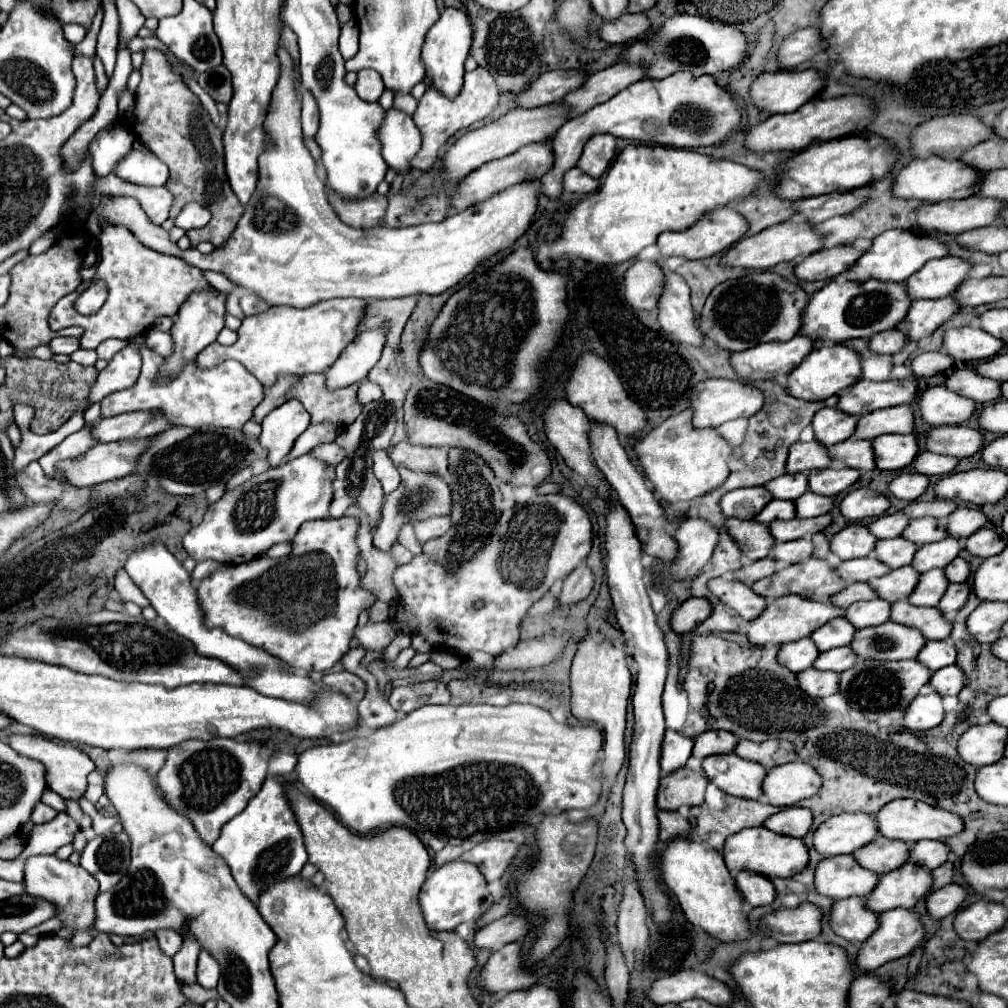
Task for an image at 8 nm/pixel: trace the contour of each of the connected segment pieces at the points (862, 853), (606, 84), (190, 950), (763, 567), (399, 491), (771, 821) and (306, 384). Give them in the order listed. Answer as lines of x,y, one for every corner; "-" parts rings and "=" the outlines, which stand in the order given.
876,836
868,846
862,846
852,856
866,870
872,870
876,874
886,874
888,870
896,870
900,868
900,864
908,862
908,850
910,844
906,842
=
614,64
606,70
600,70
596,74
590,74
584,84
580,84
580,88
576,88
572,94
566,94
560,102
568,102
572,106
572,110
576,110
576,114
572,116
580,116
584,114
586,110
594,108
596,104
602,104
606,100
610,100
612,96
616,96
620,90
624,90
626,86
630,86
632,82
638,82
644,78
644,68
642,66
636,66
636,64
=
188,930
182,932
182,940
184,940
184,946
176,952
176,958
172,958
174,960
174,972
182,982
194,984
200,944
196,942
196,938
192,938
192,934
188,934
=
762,558
756,560
748,566
742,566
740,570
736,570
736,580
744,582
744,584
754,584
756,580
762,580
766,576
772,576
776,572
776,562
772,558
=
404,466
398,468
400,472
400,486
390,492
390,496
386,496
384,500
384,510
382,510
382,520
378,524
378,528
374,530
374,546
378,550
390,550
392,544
396,542
398,530
402,524
406,522
414,522
414,520
426,520
432,516
448,516
450,514
450,488
444,482
444,478
432,476
432,474
424,474
424,472
412,472
=
790,806
772,814
772,818
766,818
764,826
776,834
802,838
812,826
812,812
808,808
=
304,374
290,388
288,400
298,398
308,410
312,424
314,422
340,422
340,426
350,426
362,410
362,404
356,398
358,384
350,384
346,388
330,390
326,388
326,374

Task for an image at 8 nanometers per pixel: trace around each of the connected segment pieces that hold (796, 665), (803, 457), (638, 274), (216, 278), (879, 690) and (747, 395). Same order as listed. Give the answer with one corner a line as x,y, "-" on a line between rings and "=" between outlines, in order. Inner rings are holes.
802,638
802,640
796,640
792,644
780,646
776,660
792,672
802,672
802,670
812,666
812,662
818,658
818,654
820,652
814,646
814,642
810,638
=
816,440
812,442
796,442
790,446
790,454
788,454
788,462
786,462
786,472
796,474
808,474
810,470
822,470
832,466
832,458
828,456
828,450
818,444
=
634,262
624,274
624,298
636,310
654,310
664,274
656,262
=
204,271
204,276
206,276
206,280
212,284
212,286
216,286
218,290
224,290
224,292
230,292
230,290
234,290
234,288
238,288
238,286
234,286
232,282
228,282
228,278
224,276
224,274
220,274
220,272
214,271
=
858,660
856,666
840,674
840,694
854,706
860,708
868,718
888,714
892,720
900,720
908,704
918,696
918,690
928,684
932,672
918,660
=
704,380
692,388
690,410
692,410
692,426
696,428
718,428
728,420
750,418
762,408
762,392
752,384
742,384
740,380

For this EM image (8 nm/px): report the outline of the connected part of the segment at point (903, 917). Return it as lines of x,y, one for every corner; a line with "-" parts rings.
896,908
896,910
888,910
884,914
880,914
878,918
878,928
874,930
874,934
870,934
868,940
864,940
864,944
858,950
856,956
856,966
862,972
872,972
876,968
880,968
882,964
908,956
920,942
924,940
924,926
920,922
920,918
912,912
912,910
904,910
904,908

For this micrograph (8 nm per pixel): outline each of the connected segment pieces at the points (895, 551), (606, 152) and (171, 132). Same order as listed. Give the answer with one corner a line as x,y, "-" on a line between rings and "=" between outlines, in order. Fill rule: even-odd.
904,538
878,540
872,556
890,568
902,568
902,566
908,566
912,562
916,548
918,548
916,544
906,542
=
612,134
592,136
584,144
584,152
576,162
576,168
584,170
584,174
592,178
600,178
606,172
610,160
614,158
614,150
616,150
616,138
=
144,50
142,82
138,84
134,106
134,136
140,138
146,148
156,152
156,156
170,168
166,186
172,190
174,204
178,208
188,202
198,202
210,208
212,220
204,228
186,232
191,246
204,240
212,242
214,246
222,246
244,214
244,206
238,202
236,194
232,194
226,178
222,130
218,138
218,126
204,112
198,96
190,92
182,76
170,68
160,50

